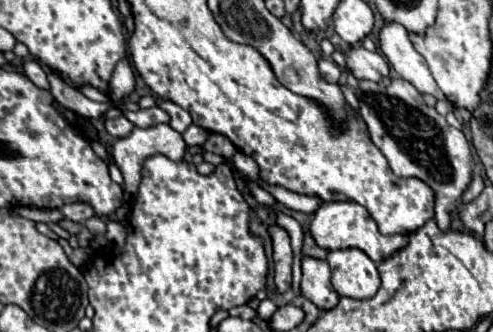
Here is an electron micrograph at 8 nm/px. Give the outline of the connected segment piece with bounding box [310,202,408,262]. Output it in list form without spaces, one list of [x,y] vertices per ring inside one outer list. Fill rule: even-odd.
[[[326,202],[324,208],[320,208],[320,212],[314,212],[310,232],[312,232],[314,240],[318,242],[318,246],[322,246],[326,250],[358,248],[358,250],[366,252],[374,262],[390,258],[394,252],[404,248],[404,244],[408,244],[408,236],[404,236],[404,234],[392,234],[392,236],[380,234],[370,212],[356,202]]]

